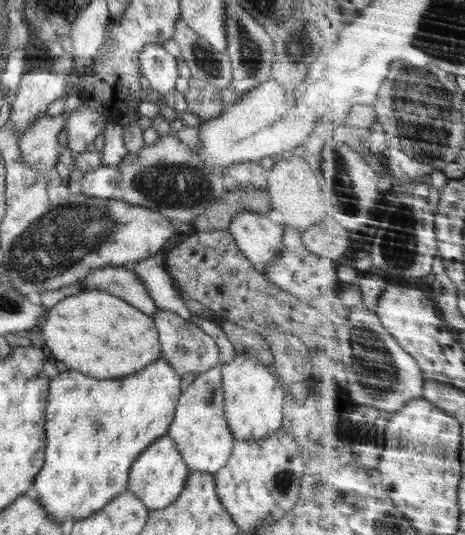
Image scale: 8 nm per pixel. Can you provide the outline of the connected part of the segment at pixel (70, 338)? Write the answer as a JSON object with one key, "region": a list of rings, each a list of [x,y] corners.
{"region":[[[84,290],[48,308],[41,320],[41,335],[52,356],[70,369],[94,379],[128,376],[162,356],[155,321],[124,299],[102,290]]]}

